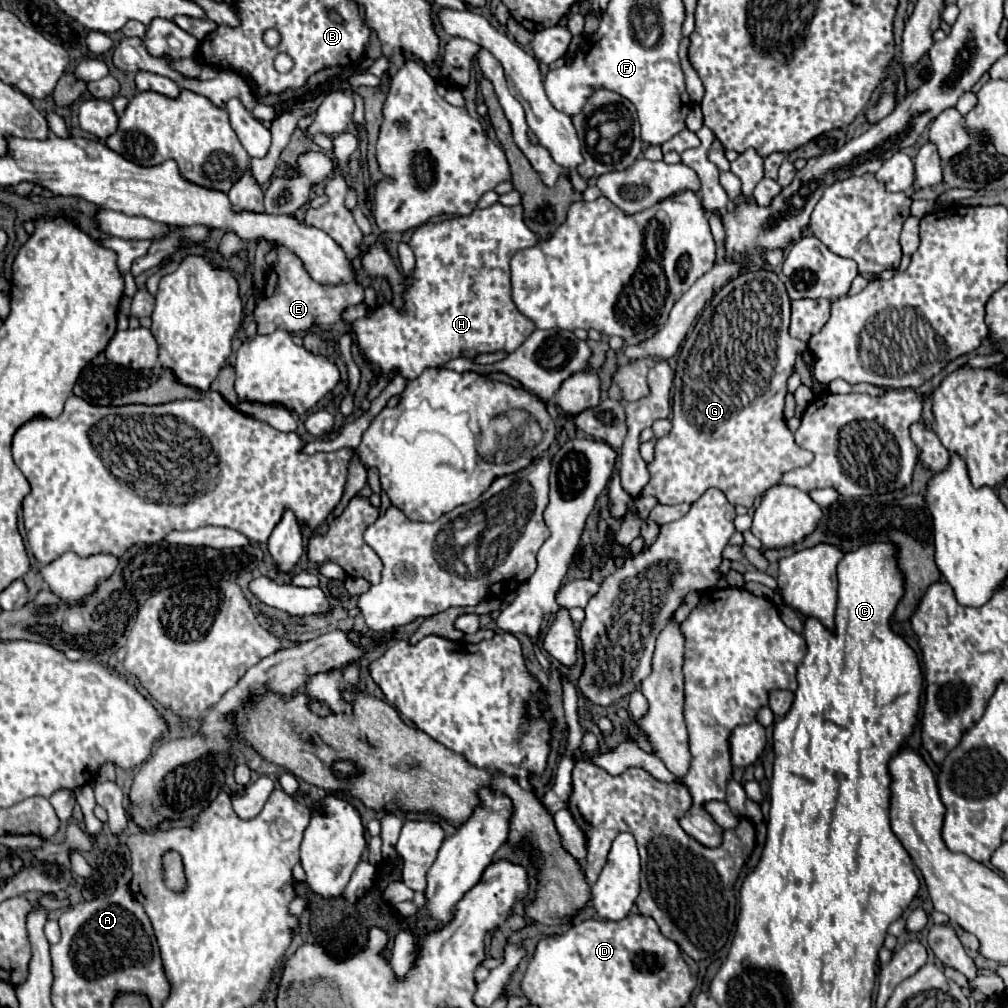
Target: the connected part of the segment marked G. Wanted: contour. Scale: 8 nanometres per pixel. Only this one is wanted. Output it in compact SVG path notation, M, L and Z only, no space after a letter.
M746 272L746 274L740 274L738 278L730 280L714 298L712 302L704 308L702 316L698 318L698 322L694 324L692 332L686 336L684 344L702 344L702 362L690 366L682 360L682 354L680 354L680 364L678 364L678 372L686 372L686 368L694 368L694 378L690 384L686 382L678 382L676 384L676 392L674 392L674 400L672 400L672 430L668 436L660 438L654 446L654 460L648 464L648 470L650 470L650 482L642 488L642 496L654 496L660 504L680 504L680 502L696 502L708 488L718 488L720 492L724 492L724 496L728 498L730 504L742 504L746 508L750 508L754 504L754 500L758 496L762 496L770 486L778 484L782 480L782 474L794 470L794 468L800 468L800 466L808 466L812 462L812 452L806 452L804 448L800 448L796 442L794 442L794 434L790 432L790 428L786 426L786 420L784 420L784 396L786 396L786 380L794 368L794 362L796 358L800 356L802 350L806 350L806 344L802 344L802 340L796 340L790 336L788 332L788 326L790 326L790 298L788 298L788 292L782 284L782 280L774 274L774 272Z

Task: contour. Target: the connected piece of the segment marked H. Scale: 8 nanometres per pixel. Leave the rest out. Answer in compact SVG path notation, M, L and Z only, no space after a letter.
M492 204L490 208L484 208L484 210L474 210L470 216L460 216L460 218L452 218L452 220L444 220L444 222L438 222L438 224L424 224L420 226L414 234L412 234L412 240L410 240L410 248L414 250L414 256L416 256L416 268L414 268L414 276L408 280L408 290L406 290L406 310L400 314L396 308L392 308L390 304L386 306L380 306L376 308L372 314L360 318L360 320L354 320L352 322L352 330L356 334L356 340L358 340L358 346L362 348L362 352L368 356L370 362L378 364L382 368L382 372L392 378L398 370L398 374L402 374L404 378L408 380L414 380L418 378L426 368L432 368L432 366L438 366L438 364L444 364L448 362L450 358L458 358L458 356L466 356L466 358L474 358L482 352L498 352L498 350L504 350L504 352L514 352L534 330L534 322L530 318L526 318L518 308L516 304L512 302L512 296L510 296L510 260L512 256L518 252L518 250L524 250L524 248L530 248L538 242L538 236L524 224L524 218L522 218L522 206L502 206L502 204Z

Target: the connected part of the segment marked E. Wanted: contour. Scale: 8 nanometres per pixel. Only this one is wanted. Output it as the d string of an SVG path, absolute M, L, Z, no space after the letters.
M278 248L278 262L272 266L266 288L264 300L254 310L254 320L258 324L258 334L272 334L276 328L286 330L290 334L306 332L314 324L336 324L340 322L340 314L348 306L356 306L364 300L364 290L358 282L340 284L340 286L320 286L310 280L308 272L302 268L300 260L288 252L286 248Z

